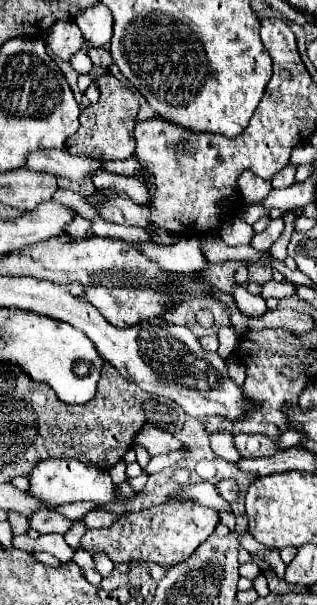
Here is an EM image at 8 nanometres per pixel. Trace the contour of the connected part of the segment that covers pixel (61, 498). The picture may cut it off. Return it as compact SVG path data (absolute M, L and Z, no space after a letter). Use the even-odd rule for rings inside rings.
M42 460L34 472L30 472L30 494L44 500L50 506L60 506L68 502L94 502L106 506L116 500L116 490L110 474L106 470L80 464L76 460Z

